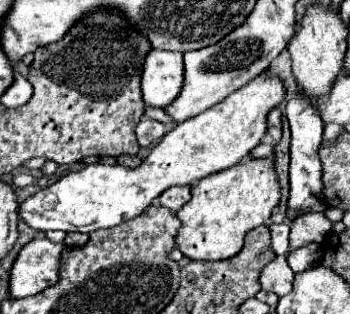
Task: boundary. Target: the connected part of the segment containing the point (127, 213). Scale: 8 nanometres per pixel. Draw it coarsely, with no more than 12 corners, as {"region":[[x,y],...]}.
{"region":[[279,77],[173,127],[139,167],[83,167],[29,197],[37,231],[93,233],[247,157]]}

